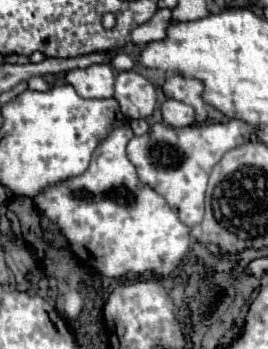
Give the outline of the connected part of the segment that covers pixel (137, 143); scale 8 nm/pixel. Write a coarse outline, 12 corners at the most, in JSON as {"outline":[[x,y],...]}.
{"outline":[[244,120],[154,124],[128,158],[186,226],[204,218],[214,164]]}

